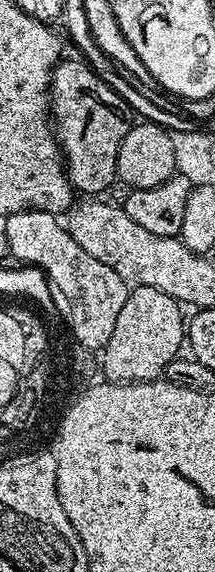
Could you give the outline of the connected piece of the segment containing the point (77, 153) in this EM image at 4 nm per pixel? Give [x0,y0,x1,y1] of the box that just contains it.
[49,60,135,195]

